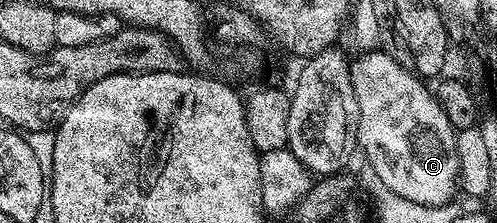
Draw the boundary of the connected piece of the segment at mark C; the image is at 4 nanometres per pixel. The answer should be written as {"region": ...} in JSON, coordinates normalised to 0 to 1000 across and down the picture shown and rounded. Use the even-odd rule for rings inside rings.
{"region":[[[767,220],[746,229],[740,238],[730,238],[720,251],[724,260],[722,269],[712,269],[712,278],[706,283],[706,381],[710,399],[714,404],[714,430],[718,435],[718,471],[722,475],[722,632],[718,646],[720,673],[726,682],[730,677],[730,695],[734,709],[738,709],[738,731],[742,744],[746,744],[744,780],[753,789],[757,803],[763,803],[765,816],[773,821],[783,848],[791,857],[791,865],[799,865],[801,879],[805,883],[815,883],[817,897],[821,901],[835,901],[841,919],[851,919],[851,924],[871,924],[871,928],[889,928],[893,919],[903,915],[901,906],[905,901],[907,888],[913,883],[915,857],[920,874],[920,843],[924,839],[924,722],[920,713],[920,614],[915,610],[915,570],[911,561],[903,561],[903,525],[895,525],[895,489],[887,489],[887,471],[879,448],[875,448],[875,413],[869,404],[865,386],[859,390],[849,350],[833,314],[821,309],[813,287],[801,283],[799,274],[791,274],[791,256],[787,247],[777,247],[773,229]]]}

